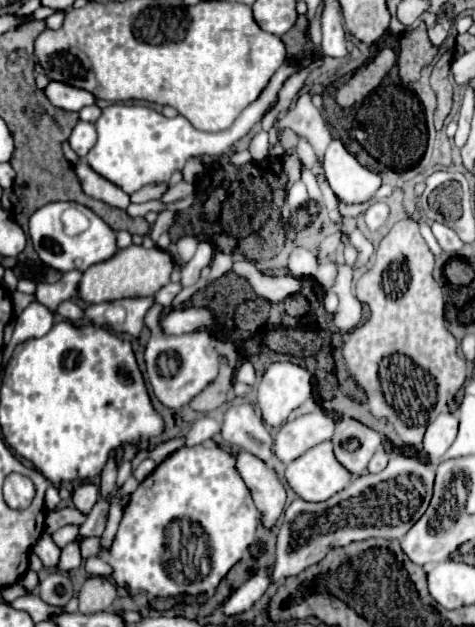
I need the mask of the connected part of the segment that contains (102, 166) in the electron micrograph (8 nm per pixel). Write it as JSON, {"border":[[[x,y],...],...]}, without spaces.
{"border":[[[285,63],[271,79],[267,89],[261,93],[261,97],[251,103],[239,119],[221,133],[205,133],[197,131],[185,117],[175,115],[171,119],[163,117],[155,109],[143,107],[143,105],[109,105],[103,109],[101,117],[97,119],[97,143],[87,155],[87,163],[93,171],[121,187],[125,193],[135,193],[145,185],[151,183],[167,183],[169,177],[175,171],[181,171],[187,159],[191,157],[205,157],[205,159],[217,159],[225,155],[235,141],[239,141],[247,131],[261,119],[261,115],[267,111],[267,107],[273,103],[275,95],[291,77],[295,71],[295,65]]]}

